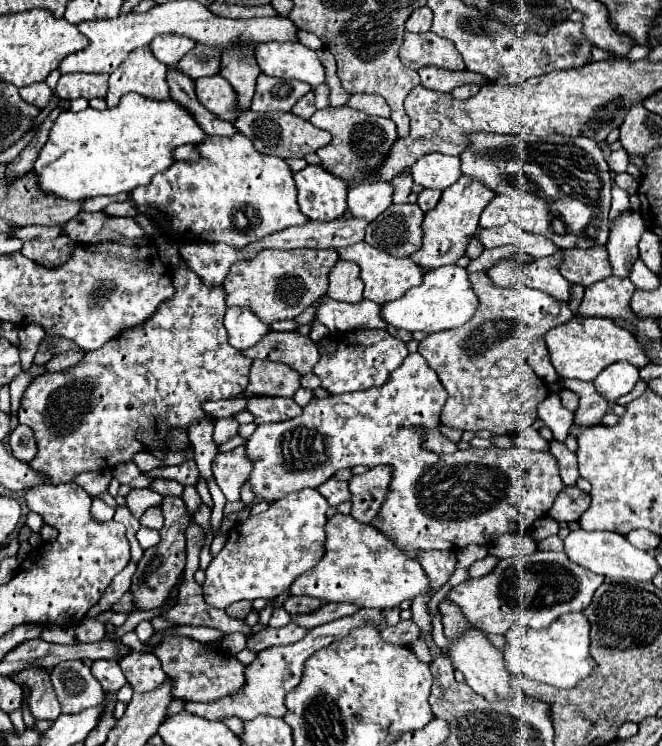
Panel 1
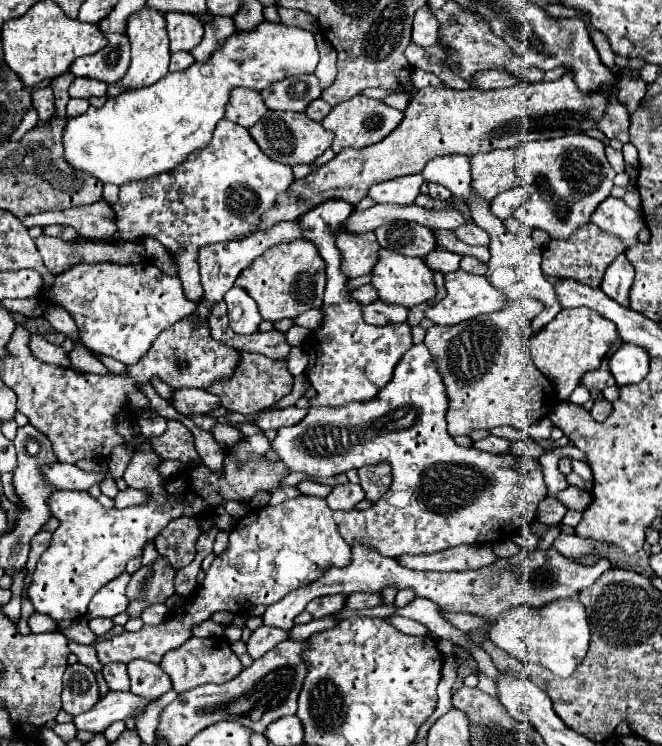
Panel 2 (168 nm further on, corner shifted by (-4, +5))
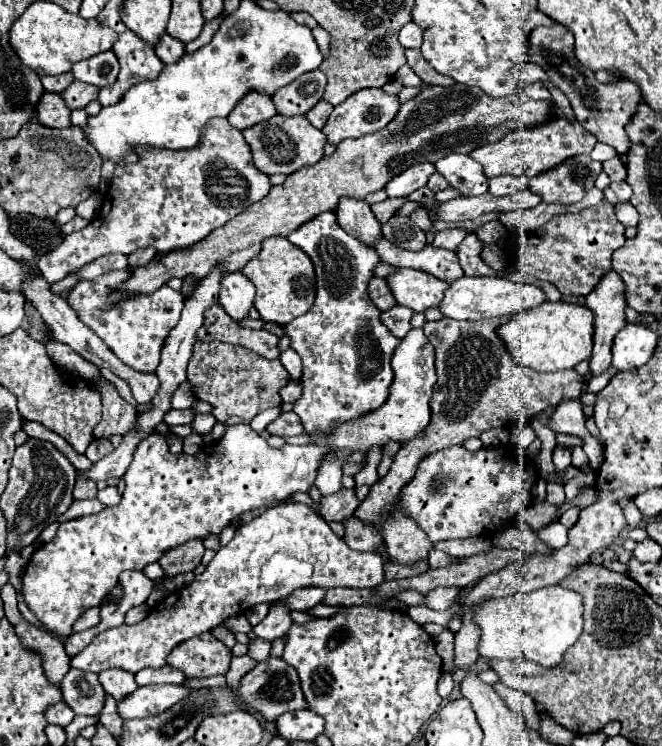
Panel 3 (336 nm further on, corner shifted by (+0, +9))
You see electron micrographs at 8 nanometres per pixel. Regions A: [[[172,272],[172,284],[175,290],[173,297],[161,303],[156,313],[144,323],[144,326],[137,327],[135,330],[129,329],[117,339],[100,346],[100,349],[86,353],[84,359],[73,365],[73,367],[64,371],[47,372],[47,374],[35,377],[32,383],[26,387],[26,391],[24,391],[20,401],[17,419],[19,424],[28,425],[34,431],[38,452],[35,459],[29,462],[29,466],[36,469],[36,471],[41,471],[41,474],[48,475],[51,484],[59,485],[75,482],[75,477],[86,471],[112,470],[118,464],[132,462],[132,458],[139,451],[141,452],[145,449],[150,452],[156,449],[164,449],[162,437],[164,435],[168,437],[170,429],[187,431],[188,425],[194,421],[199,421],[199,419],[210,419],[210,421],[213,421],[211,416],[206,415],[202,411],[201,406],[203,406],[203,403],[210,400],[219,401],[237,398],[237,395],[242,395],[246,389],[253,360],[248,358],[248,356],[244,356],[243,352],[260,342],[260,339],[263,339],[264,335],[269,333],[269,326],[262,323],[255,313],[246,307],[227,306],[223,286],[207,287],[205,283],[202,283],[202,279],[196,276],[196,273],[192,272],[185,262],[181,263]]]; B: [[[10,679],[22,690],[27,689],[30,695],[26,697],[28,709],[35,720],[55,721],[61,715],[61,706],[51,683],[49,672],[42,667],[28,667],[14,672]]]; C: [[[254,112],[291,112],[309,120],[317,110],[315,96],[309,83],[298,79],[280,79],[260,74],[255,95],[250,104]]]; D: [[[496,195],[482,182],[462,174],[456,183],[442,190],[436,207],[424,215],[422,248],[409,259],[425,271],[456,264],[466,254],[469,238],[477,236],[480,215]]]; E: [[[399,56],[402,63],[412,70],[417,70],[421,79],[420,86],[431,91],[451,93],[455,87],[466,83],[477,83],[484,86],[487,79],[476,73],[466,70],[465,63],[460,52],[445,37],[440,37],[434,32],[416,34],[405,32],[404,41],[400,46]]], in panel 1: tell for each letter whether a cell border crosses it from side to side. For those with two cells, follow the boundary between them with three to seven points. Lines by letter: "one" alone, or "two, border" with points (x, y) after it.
A: two, border (227, 306), (222, 319), (227, 340), (242, 352)
B: one
C: two, border (312, 90), (310, 89), (290, 109), (291, 111)
D: one
E: two, border (416, 69), (430, 65), (447, 70), (465, 70)

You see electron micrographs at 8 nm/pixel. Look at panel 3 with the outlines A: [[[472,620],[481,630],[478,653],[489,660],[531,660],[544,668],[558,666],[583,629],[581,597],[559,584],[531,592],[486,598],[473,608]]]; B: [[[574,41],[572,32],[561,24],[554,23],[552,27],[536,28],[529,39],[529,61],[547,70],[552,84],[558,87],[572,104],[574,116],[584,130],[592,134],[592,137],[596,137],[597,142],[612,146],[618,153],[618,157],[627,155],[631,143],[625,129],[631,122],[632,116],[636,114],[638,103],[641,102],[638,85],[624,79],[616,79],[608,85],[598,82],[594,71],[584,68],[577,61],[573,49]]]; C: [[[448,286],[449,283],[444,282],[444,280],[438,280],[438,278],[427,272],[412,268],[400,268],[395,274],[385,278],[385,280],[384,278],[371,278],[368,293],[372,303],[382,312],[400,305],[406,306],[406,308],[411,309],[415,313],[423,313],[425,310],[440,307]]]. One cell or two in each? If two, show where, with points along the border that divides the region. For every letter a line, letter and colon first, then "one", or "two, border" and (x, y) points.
A: one
B: one
C: two, border (385, 278), (391, 291), (397, 304)

